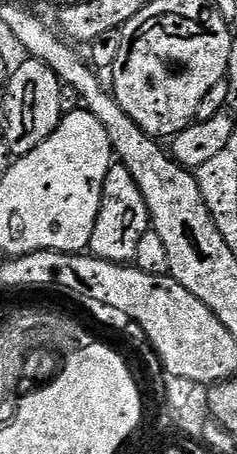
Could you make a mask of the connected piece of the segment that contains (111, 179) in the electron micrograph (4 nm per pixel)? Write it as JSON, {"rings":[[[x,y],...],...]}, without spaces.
{"rings":[[[121,163],[111,164],[102,184],[100,211],[96,215],[96,227],[92,227],[89,252],[101,261],[110,261],[113,265],[126,265],[133,262],[136,247],[150,228],[148,207],[130,173]]]}

